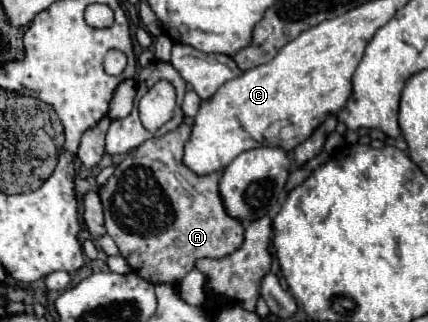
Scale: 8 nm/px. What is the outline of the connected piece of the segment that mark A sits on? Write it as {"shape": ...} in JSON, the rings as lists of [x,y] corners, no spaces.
{"shape":[[[181,124],[177,130],[165,136],[149,138],[139,148],[135,148],[119,166],[115,166],[115,174],[107,180],[107,186],[99,190],[109,236],[117,242],[121,256],[129,262],[129,266],[143,280],[153,284],[165,282],[177,286],[199,258],[223,258],[239,250],[243,244],[243,224],[227,214],[223,200],[219,198],[221,172],[197,176],[181,162],[189,136],[191,128]]]}

